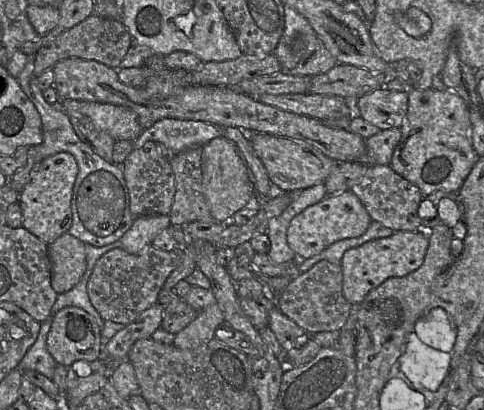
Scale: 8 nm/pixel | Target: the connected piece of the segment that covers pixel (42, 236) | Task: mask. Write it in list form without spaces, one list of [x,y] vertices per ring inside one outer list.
[[[59,152],[45,158],[31,181],[19,193],[22,226],[46,244],[67,232],[72,224],[71,200],[78,165],[70,153]]]

